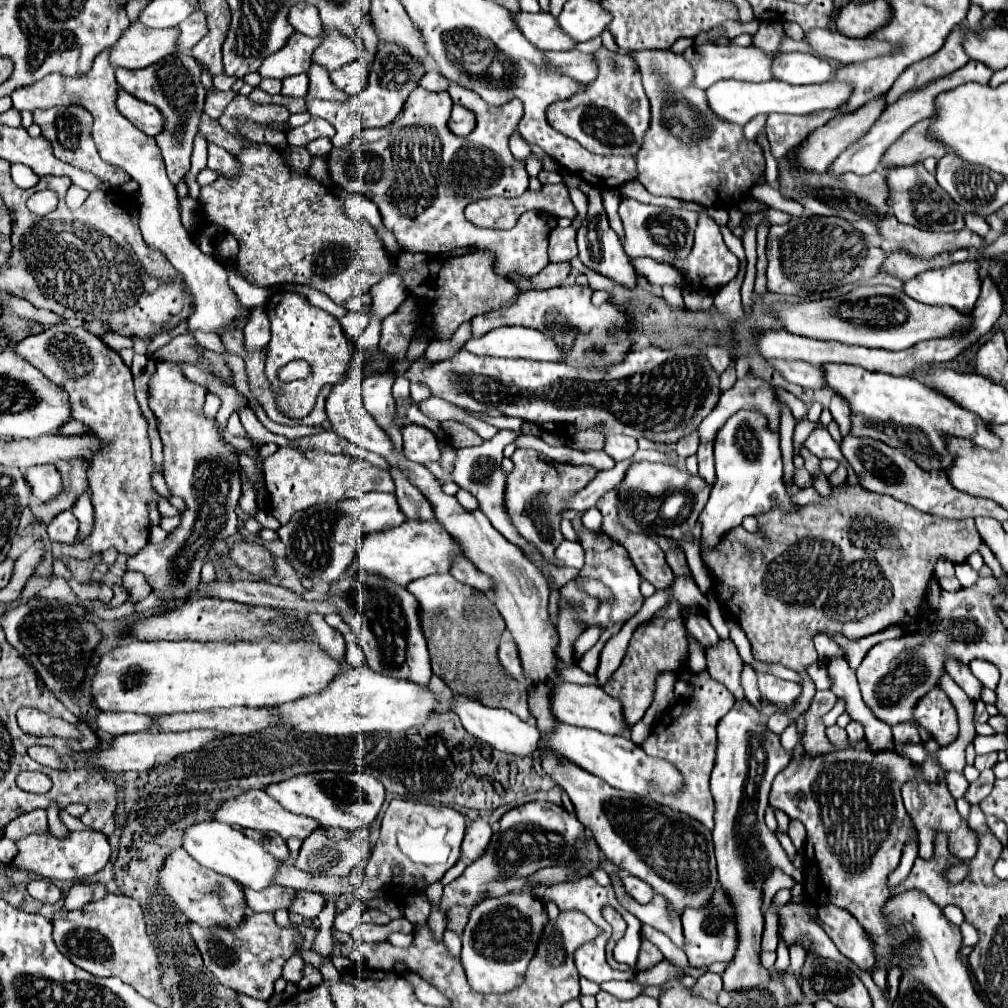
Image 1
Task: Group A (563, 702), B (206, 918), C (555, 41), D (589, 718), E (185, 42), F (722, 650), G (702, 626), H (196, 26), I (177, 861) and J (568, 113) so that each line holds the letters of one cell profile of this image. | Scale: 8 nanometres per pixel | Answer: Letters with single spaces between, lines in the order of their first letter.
A D
B I
C
E H
F
G
J

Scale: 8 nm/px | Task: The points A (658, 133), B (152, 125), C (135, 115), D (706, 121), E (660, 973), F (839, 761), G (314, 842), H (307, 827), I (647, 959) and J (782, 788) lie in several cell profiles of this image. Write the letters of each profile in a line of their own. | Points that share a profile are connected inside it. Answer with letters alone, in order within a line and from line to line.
A D
B C
E
F J
G
H
I

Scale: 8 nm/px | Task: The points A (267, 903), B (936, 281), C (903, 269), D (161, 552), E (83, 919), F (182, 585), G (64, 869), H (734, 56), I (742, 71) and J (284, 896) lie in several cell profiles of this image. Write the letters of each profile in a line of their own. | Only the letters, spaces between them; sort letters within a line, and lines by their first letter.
A J
B
C
D F
E
G
H I

